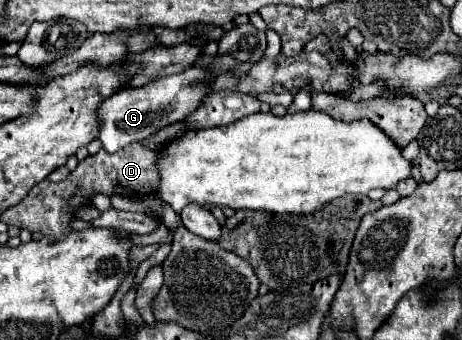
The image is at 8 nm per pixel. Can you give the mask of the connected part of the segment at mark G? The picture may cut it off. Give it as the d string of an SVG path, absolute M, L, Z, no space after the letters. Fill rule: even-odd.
M190 67L178 75L168 75L156 81L150 81L142 87L128 87L118 91L116 95L108 97L100 105L100 141L106 147L108 153L116 153L118 149L142 141L148 135L160 131L162 127L168 127L184 117L188 113L192 115L204 97L210 93L210 83L214 79L208 71L200 67Z

